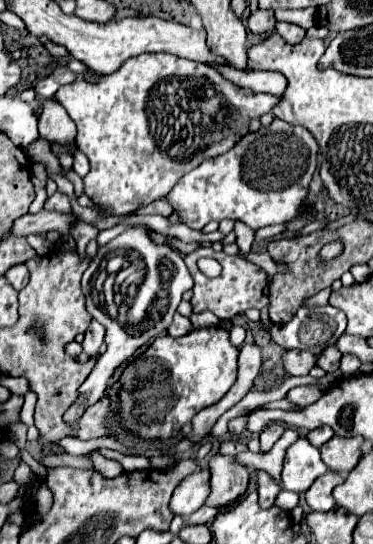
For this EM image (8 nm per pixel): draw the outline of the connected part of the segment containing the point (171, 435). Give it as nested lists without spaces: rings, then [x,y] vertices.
[[[223,327],[193,329],[177,339],[159,335],[121,375],[121,425],[147,439],[175,439],[185,423],[231,389],[237,379],[237,353]]]

